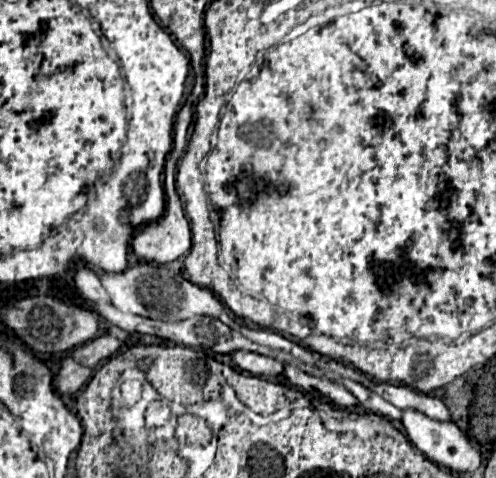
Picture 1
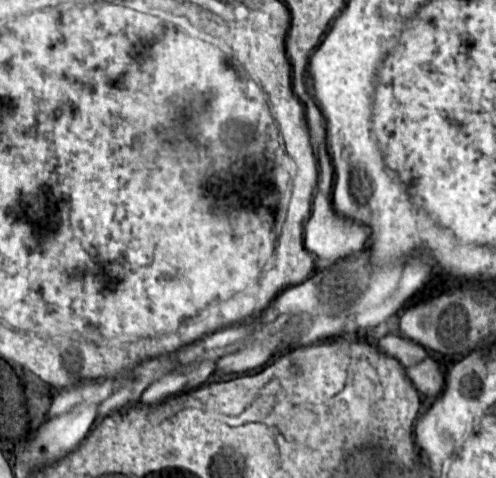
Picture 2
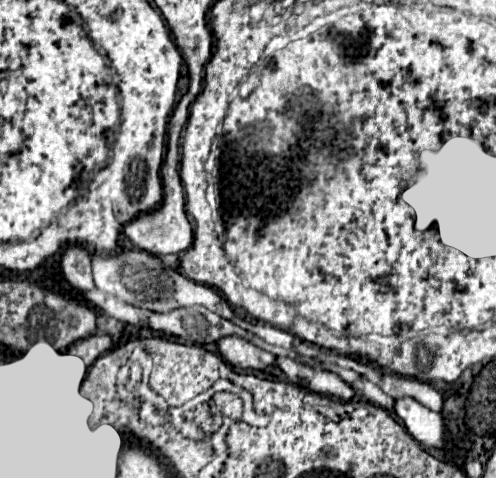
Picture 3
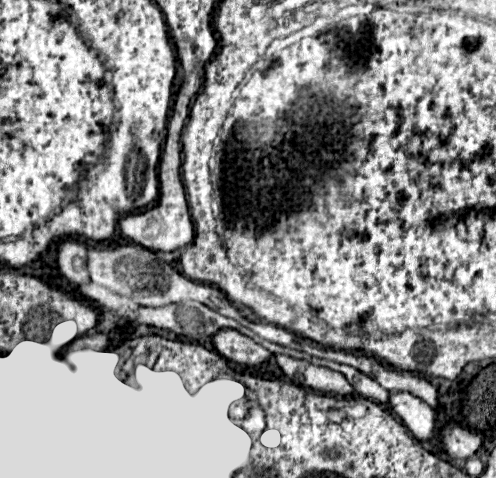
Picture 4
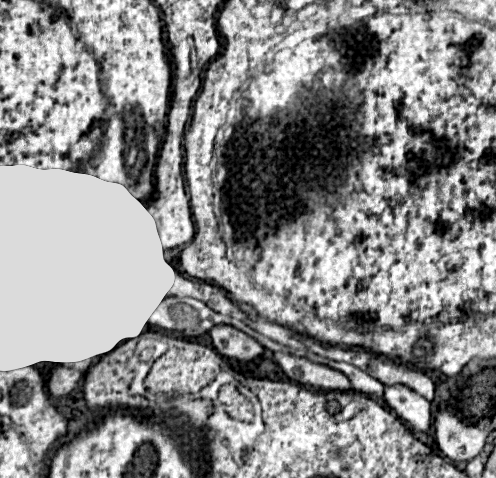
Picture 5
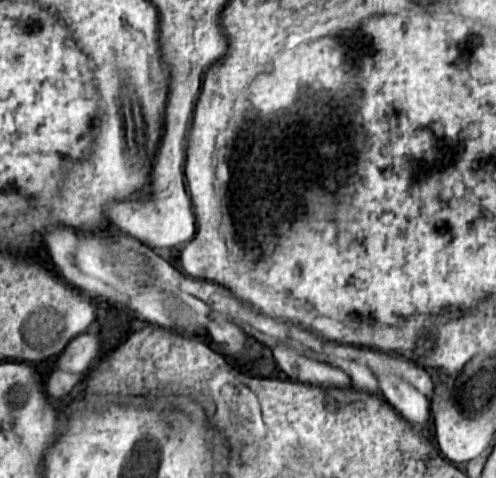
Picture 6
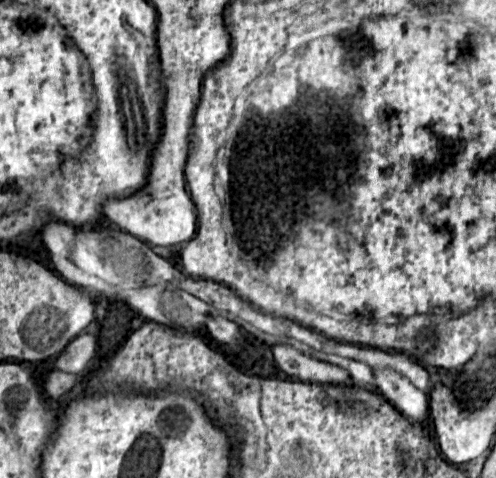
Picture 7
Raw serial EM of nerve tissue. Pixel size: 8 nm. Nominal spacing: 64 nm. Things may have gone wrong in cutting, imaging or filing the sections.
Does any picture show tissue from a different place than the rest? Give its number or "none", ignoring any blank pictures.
none

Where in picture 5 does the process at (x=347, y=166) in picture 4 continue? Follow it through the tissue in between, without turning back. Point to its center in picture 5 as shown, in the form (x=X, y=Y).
(x=420, y=200)

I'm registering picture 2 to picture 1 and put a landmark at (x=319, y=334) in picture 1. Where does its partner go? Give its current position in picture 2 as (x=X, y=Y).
(x=176, y=334)

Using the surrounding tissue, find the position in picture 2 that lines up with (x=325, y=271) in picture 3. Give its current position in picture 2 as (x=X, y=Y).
(x=170, y=271)

